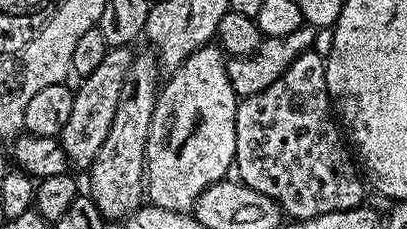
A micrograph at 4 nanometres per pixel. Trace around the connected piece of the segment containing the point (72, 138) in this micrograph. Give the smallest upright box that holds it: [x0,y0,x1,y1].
[58,46,134,172]

